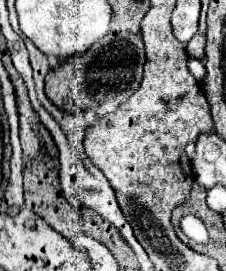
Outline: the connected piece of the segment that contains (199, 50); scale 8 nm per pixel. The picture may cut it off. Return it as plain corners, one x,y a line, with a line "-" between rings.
197,32
197,34
189,40
189,44
187,44
187,54
193,54
193,58
203,60
203,56
205,56
205,34

